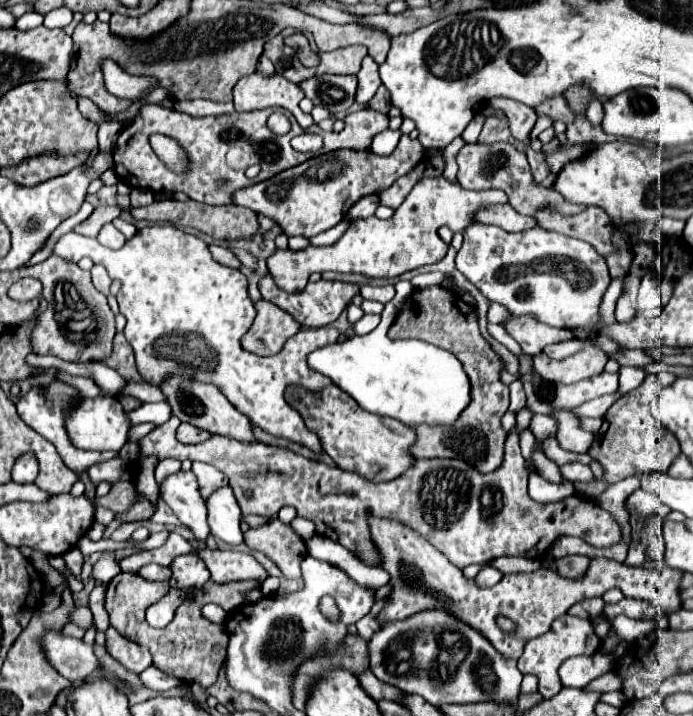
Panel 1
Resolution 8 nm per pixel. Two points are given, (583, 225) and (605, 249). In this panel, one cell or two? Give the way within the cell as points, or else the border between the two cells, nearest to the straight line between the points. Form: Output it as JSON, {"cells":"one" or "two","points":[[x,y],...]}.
{"cells":"one","points":[[593,238]]}

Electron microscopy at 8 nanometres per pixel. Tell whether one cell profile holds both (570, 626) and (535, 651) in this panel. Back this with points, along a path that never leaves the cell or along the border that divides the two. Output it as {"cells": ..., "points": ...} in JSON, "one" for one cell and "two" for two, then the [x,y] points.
{"cells":"one","points":[[554,639]]}

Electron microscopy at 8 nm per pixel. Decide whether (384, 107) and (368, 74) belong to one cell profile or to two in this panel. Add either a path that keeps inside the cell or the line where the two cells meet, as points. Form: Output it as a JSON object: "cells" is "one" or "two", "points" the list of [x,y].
{"cells":"two","points":[[366,104],[374,97],[375,93],[377,92],[379,87],[381,87],[382,84]]}

